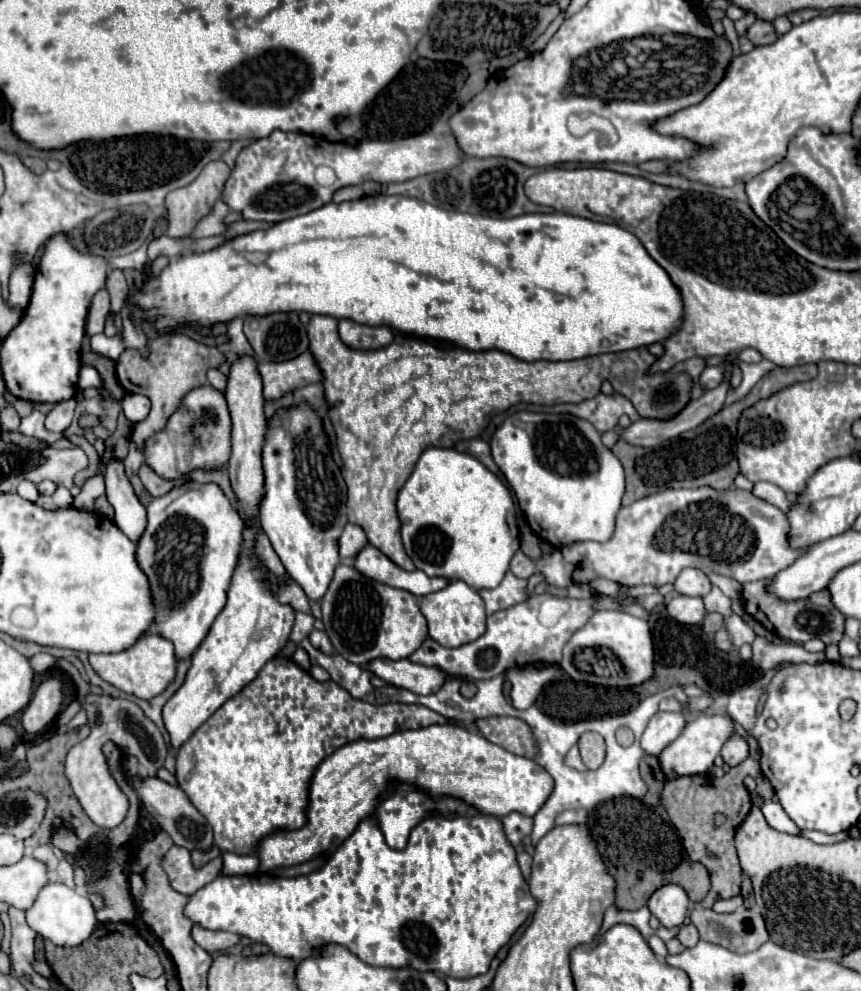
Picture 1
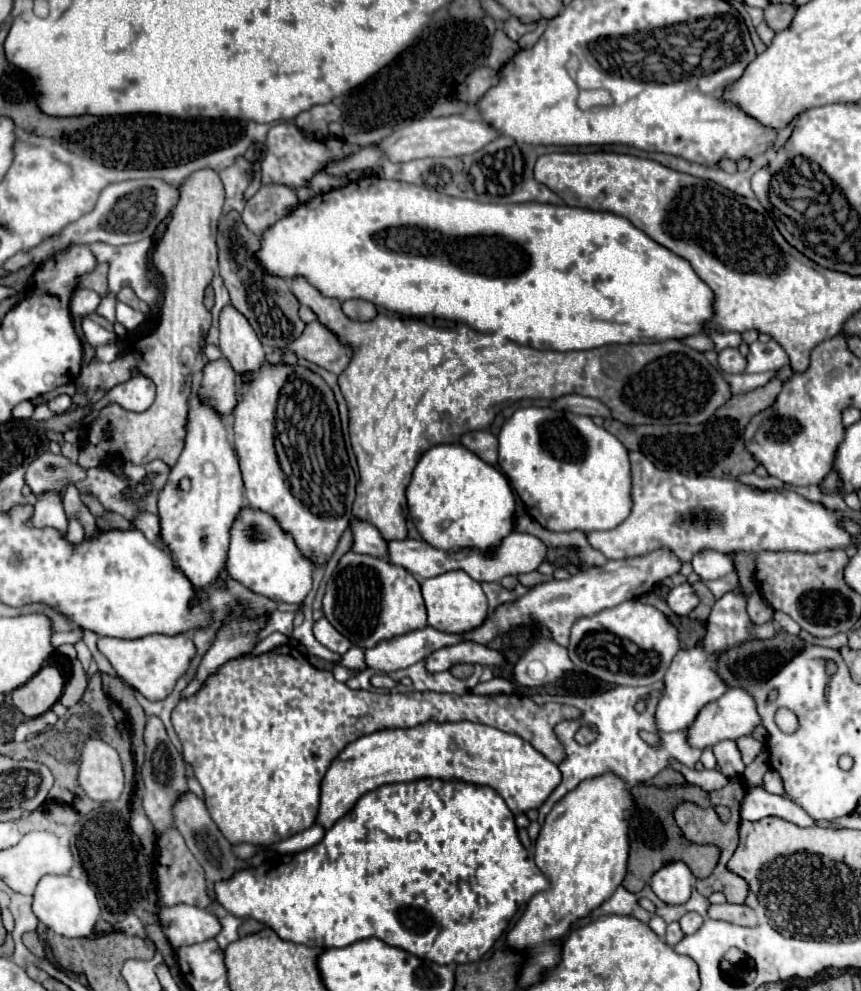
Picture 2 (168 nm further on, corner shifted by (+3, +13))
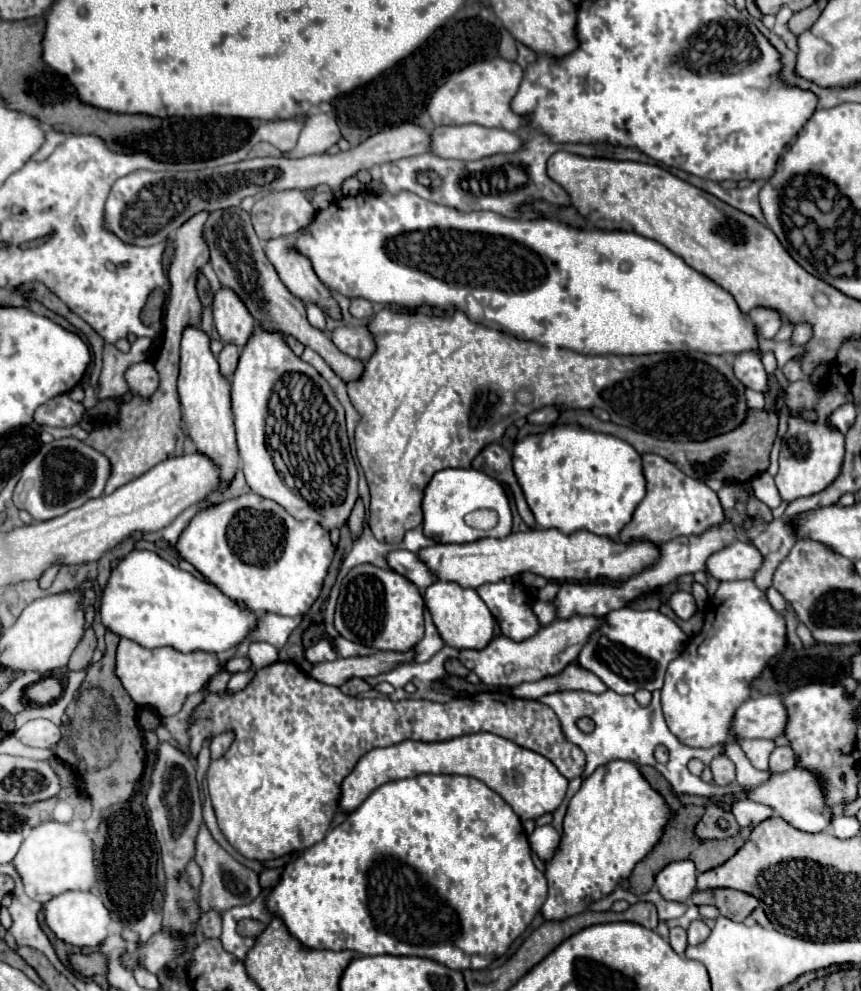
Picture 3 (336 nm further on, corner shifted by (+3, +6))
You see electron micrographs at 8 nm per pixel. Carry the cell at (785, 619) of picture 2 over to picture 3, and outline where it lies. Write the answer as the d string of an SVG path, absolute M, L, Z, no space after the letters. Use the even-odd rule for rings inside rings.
M770 587L768 589L768 593L766 593L766 597L768 597L768 601L770 601L770 605L772 605L772 609L776 609L782 617L786 617L786 601L782 599L782 595L774 589L774 587Z

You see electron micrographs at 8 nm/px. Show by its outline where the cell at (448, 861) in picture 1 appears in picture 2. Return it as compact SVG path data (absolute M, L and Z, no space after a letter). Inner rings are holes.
M422 778L414 782L396 782L396 784L384 784L372 792L366 792L356 806L342 816L332 828L326 830L326 836L312 848L296 852L296 854L284 854L272 860L266 860L260 868L248 868L236 872L230 880L216 882L216 896L218 902L234 916L250 916L254 920L264 922L270 926L282 940L290 940L296 944L312 946L312 948L342 948L348 944L354 944L358 940L366 938L380 938L382 942L402 948L418 958L432 960L436 964L464 964L464 962L476 962L480 960L494 942L506 932L512 916L516 910L526 904L534 894L548 888L548 878L538 870L534 864L534 854L526 850L516 832L514 814L502 800L502 796L492 790L490 786L478 786L462 780L438 780L438 778Z

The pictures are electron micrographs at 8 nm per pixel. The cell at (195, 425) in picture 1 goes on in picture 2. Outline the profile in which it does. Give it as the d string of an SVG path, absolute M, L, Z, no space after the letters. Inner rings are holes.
M224 356L208 362L200 382L200 398L212 402L222 416L228 416L236 404L236 378L238 374Z

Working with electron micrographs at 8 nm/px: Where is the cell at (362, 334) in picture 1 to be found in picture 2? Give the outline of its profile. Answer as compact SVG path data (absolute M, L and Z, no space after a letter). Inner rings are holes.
M360 298L342 302L342 310L352 320L372 320L376 316L376 306L368 300L360 300Z

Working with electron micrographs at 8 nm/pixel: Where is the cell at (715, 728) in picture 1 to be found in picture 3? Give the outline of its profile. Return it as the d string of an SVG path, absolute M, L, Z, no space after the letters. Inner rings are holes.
M776 695L750 697L744 701L730 725L730 733L736 741L742 739L776 739L784 733L786 709L782 699Z

